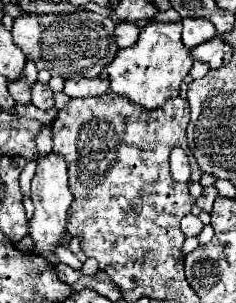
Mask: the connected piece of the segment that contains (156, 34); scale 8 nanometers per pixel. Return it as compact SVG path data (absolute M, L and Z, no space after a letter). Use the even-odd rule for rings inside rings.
M149 22L141 28L139 40L131 48L119 50L113 62L103 68L99 78L107 78L109 90L127 98L131 104L155 110L169 98L179 96L179 86L191 66L193 60L187 56L187 46L181 42L181 24Z

